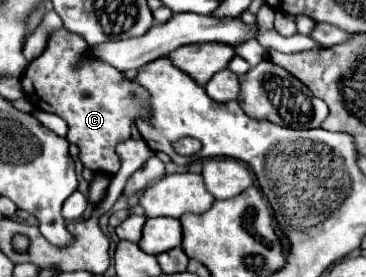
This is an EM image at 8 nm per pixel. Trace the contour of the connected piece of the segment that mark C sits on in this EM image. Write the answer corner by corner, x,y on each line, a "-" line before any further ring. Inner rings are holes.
67,29
51,33
45,43
43,59
29,63
25,75
21,77
21,85
33,107
55,113
67,121
69,131
65,139
79,147
79,159
85,167
115,175
121,167
115,145
131,137
131,123
135,123
135,119
149,120
150,104
137,103
139,99
149,101
149,92
135,81
127,81
121,71
101,61
85,61
85,65
77,69
77,61
81,61
89,49
91,47
77,33

